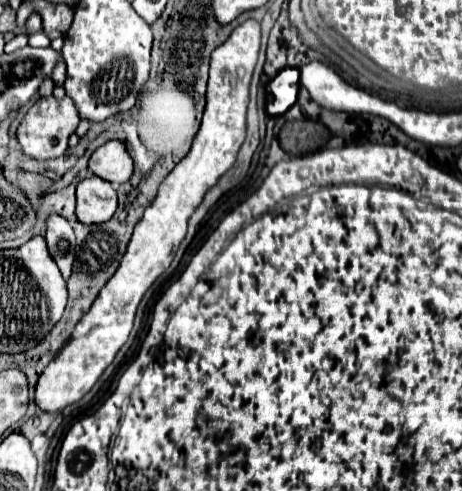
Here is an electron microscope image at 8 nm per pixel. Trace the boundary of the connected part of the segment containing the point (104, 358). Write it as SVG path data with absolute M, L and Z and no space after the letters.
M246 19L230 37L212 53L210 79L206 93L206 109L202 125L192 141L188 155L174 167L164 179L156 199L146 209L142 221L138 221L132 241L120 261L114 277L102 287L90 311L78 321L76 329L60 353L50 361L38 379L36 405L44 411L62 411L66 405L80 401L92 385L100 379L104 369L114 361L114 355L126 343L136 307L152 283L170 267L172 257L186 235L188 217L200 205L204 193L224 175L236 161L236 153L246 137L246 107L248 85L258 59L260 49L260 23Z

